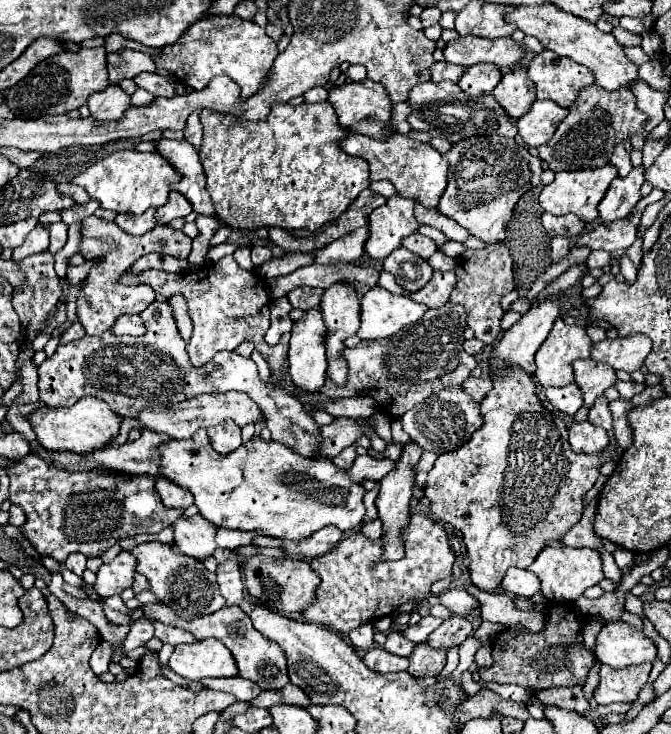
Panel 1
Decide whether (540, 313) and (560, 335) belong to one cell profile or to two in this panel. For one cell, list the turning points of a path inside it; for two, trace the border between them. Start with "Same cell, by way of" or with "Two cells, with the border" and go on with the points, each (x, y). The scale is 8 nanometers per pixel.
Two cells, with the border (532, 376), (535, 371), (535, 354), (541, 347), (541, 344), (545, 342), (547, 336), (549, 336), (555, 320), (560, 317)

